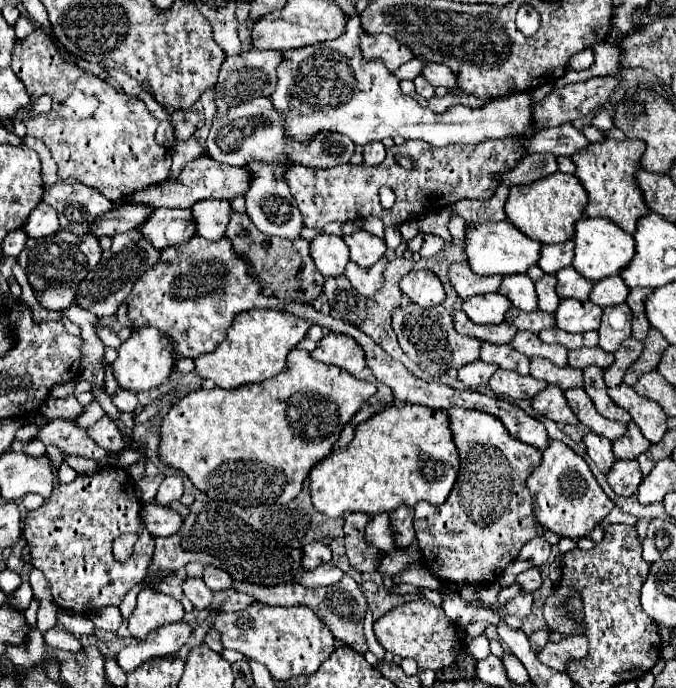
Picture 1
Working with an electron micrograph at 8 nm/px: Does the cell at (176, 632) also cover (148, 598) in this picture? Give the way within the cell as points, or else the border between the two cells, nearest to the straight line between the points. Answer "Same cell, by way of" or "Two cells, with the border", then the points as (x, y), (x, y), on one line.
Two cells, with the border (135, 640), (146, 639), (151, 634), (151, 631), (155, 631), (155, 629), (158, 629), (163, 625), (181, 622)

